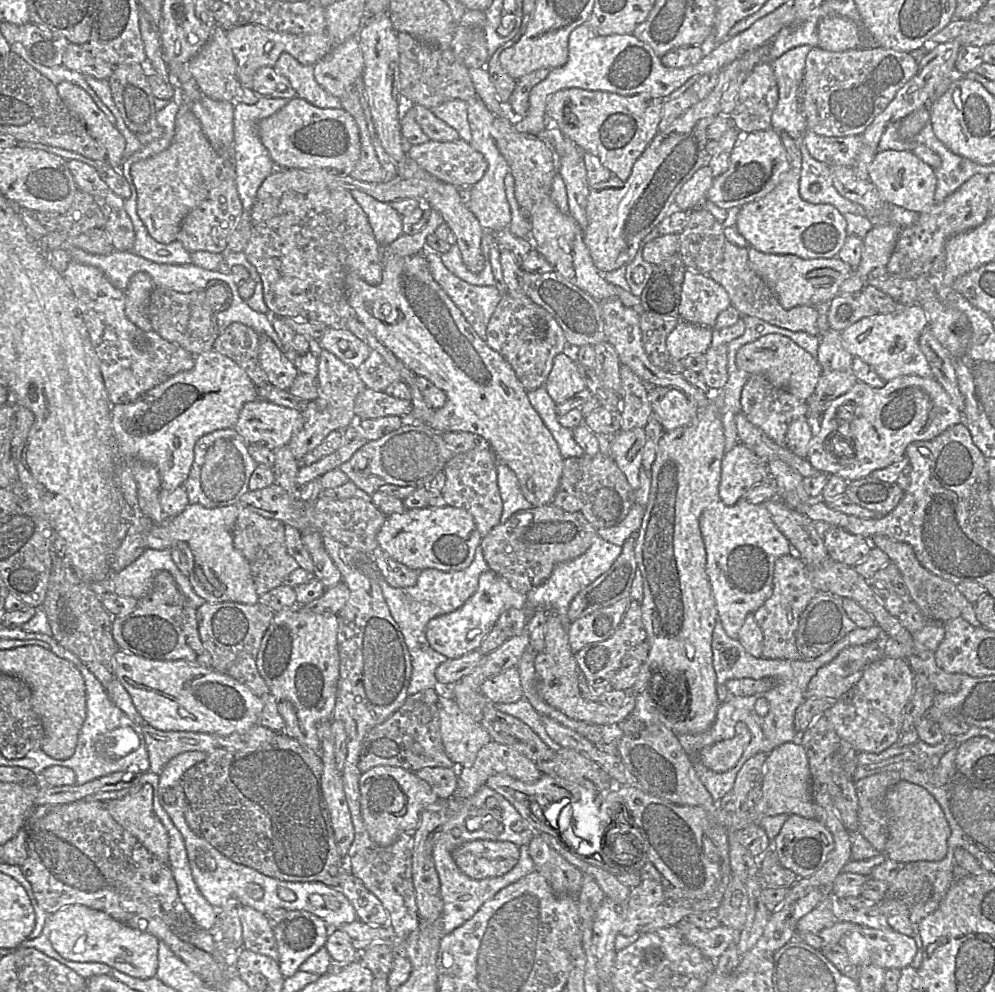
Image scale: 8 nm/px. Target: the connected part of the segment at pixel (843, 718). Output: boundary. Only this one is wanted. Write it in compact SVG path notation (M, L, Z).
M882 657L870 663L856 684L824 713L838 736L858 753L880 753L901 737L901 717L911 699L915 673L905 659Z

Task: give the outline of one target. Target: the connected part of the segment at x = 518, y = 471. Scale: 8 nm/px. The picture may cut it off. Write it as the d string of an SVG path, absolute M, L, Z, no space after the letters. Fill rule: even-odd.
M384 247L382 248L382 251L383 273L380 284L370 285L359 278L356 274L349 274L345 280L345 293L350 306L355 311L355 318L360 321L371 332L371 334L373 334L385 347L387 347L408 369L414 372L416 376L425 377L445 392L445 404L441 408L436 409L429 420L429 425L432 429L438 433L469 432L481 436L489 443L491 449L497 455L498 460L503 462L514 472L519 480L522 494L534 507L551 504L559 488L565 459L561 456L557 442L551 432L546 427L536 410L532 407L527 397L527 391L517 379L511 366L498 352L489 347L486 342L475 333L461 311L432 277L427 260L423 253L399 257L390 255Z

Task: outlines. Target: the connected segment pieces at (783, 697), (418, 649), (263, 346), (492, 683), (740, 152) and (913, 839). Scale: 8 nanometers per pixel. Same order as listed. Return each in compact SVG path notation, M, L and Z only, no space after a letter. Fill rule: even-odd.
M818 593L809 602L799 618L795 633L795 642L800 655L800 658L796 660L755 658L746 652L737 639L726 634L720 621L716 623L712 634L712 655L720 704L715 721L705 732L676 734L684 751L690 757L696 757L694 767L701 782L716 803L732 789L739 770L750 757L760 752L769 753L781 744L798 740L801 733L795 729L794 718L797 708L806 698L805 692L809 681L825 661L828 661L845 646L841 645L840 640L858 628L843 609L842 600L842 597L836 595ZM742 678L756 680L772 678L776 681L776 685L769 691L750 696L730 696L725 683L730 679ZM761 698L768 702L768 710L764 715L757 714L755 710L755 704ZM739 722L743 722L747 726L751 732L751 740L736 765L725 772L715 772L704 766L697 759L697 753L717 742L733 739L736 735L736 725Z
M478 547L472 562L463 570L443 572L434 568L424 569L419 572L414 586L393 588L381 576L373 561L373 566L370 566L371 578L379 584L391 616L398 624L411 656L412 675L408 687L409 694L438 687L435 671L439 665L448 660L429 645L425 634L427 623L435 617L460 608L477 591L480 576L488 570L489 566Z
M260 335L259 362L269 382L282 390L289 390L300 373L294 363L266 335Z
M512 667L498 675L487 679L480 687L481 693L488 701L495 704L509 704L524 697L520 673Z
M770 128L742 134L731 151L727 170L714 177L707 202L726 210L741 207L771 192L788 168L788 155L778 131Z
M900 781L891 786L885 798L888 837L884 854L886 859L901 863L916 861L938 861L945 857L948 849L947 841L950 835L950 827L942 808L936 799L923 787Z

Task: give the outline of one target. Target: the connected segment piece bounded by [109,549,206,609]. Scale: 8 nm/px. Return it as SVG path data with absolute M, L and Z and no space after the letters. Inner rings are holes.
M146 549L130 565L109 577L109 591L119 596L129 596L137 600L148 595L153 588L153 581L160 571L168 571L175 579L179 589L198 609L206 601L193 590L189 578L182 574L171 557L171 549Z

